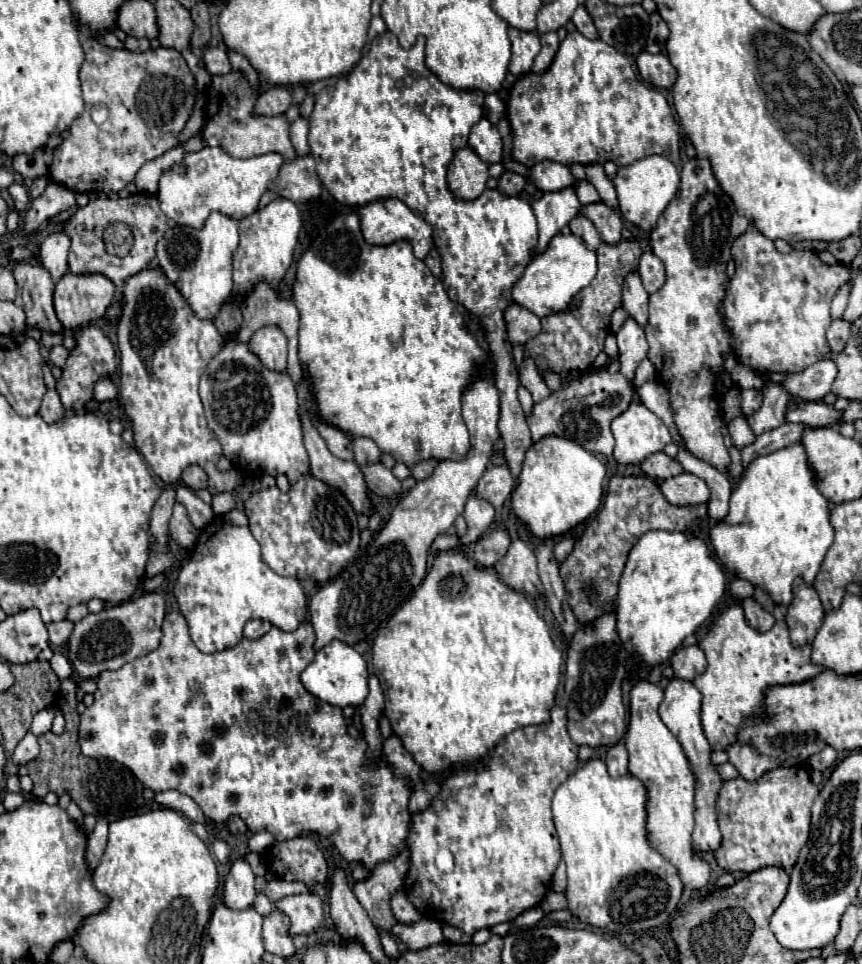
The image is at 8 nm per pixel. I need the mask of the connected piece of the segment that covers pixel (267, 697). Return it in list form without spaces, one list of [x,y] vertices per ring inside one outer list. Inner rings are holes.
[[[169,612],[163,620],[163,636],[159,642],[159,648],[149,652],[143,658],[133,660],[131,664],[121,666],[119,670],[113,672],[101,672],[97,678],[97,692],[95,702],[81,714],[81,724],[79,724],[79,744],[81,752],[89,758],[111,758],[129,768],[145,788],[151,788],[153,792],[159,790],[179,790],[187,796],[191,796],[199,808],[203,810],[207,820],[213,820],[215,824],[227,822],[229,816],[241,816],[243,822],[251,832],[269,832],[277,842],[295,838],[303,832],[315,832],[323,838],[327,838],[333,848],[339,852],[339,856],[347,862],[361,862],[367,868],[375,868],[383,860],[395,858],[397,852],[403,850],[403,840],[409,832],[409,810],[407,802],[413,794],[413,784],[409,780],[399,778],[395,774],[395,768],[385,760],[385,756],[377,756],[373,760],[373,768],[367,768],[367,742],[363,738],[353,738],[347,732],[345,718],[341,714],[339,706],[325,704],[317,700],[313,694],[309,694],[303,684],[301,684],[301,672],[315,660],[315,632],[309,622],[303,622],[297,630],[285,632],[281,628],[271,628],[265,636],[257,640],[243,638],[237,646],[223,650],[219,654],[203,654],[191,640],[189,636],[189,626],[187,620],[183,618],[181,612]]]

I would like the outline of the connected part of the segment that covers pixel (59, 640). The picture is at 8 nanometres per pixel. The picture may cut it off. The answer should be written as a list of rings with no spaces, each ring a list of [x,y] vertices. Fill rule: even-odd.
[[[69,620],[51,622],[51,624],[47,624],[47,630],[49,630],[51,644],[63,646],[63,644],[67,644],[67,638],[69,638],[69,634],[71,634],[71,630],[73,630],[73,622],[69,622]]]

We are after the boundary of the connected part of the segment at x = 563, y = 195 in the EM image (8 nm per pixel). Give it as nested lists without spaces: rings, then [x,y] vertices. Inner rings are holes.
[[[563,188],[563,190],[555,190],[555,192],[543,192],[543,196],[533,202],[533,210],[537,216],[537,224],[539,224],[539,244],[537,250],[543,252],[545,244],[549,244],[549,240],[563,228],[567,226],[567,222],[581,214],[581,202],[577,200],[575,190]]]

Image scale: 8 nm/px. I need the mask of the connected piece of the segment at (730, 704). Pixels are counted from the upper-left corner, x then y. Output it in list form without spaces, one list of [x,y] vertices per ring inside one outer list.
[[[731,604],[711,626],[709,634],[699,642],[705,652],[707,670],[693,680],[693,686],[703,694],[701,722],[713,750],[725,750],[739,730],[743,718],[763,714],[763,690],[775,684],[797,684],[823,672],[823,666],[811,662],[811,644],[793,646],[785,620],[775,622],[767,632],[755,630],[747,624],[743,606]]]

